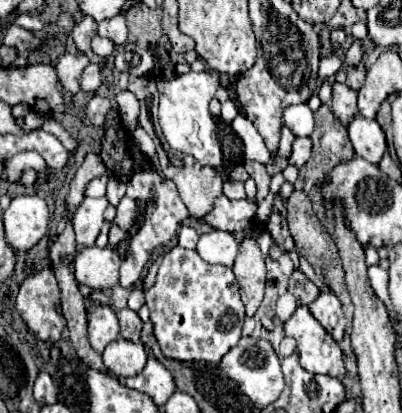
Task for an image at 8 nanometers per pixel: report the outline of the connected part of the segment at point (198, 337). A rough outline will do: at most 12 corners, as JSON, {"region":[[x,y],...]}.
{"region":[[174,246],[146,290],[166,358],[216,366],[240,340],[234,272]]}

